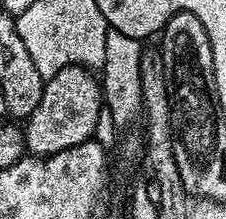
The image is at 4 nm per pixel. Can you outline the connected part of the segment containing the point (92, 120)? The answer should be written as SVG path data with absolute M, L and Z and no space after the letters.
M69 66L45 79L40 104L24 122L26 149L31 155L46 158L64 152L95 137L98 117L104 114L102 87L99 79L84 66Z

